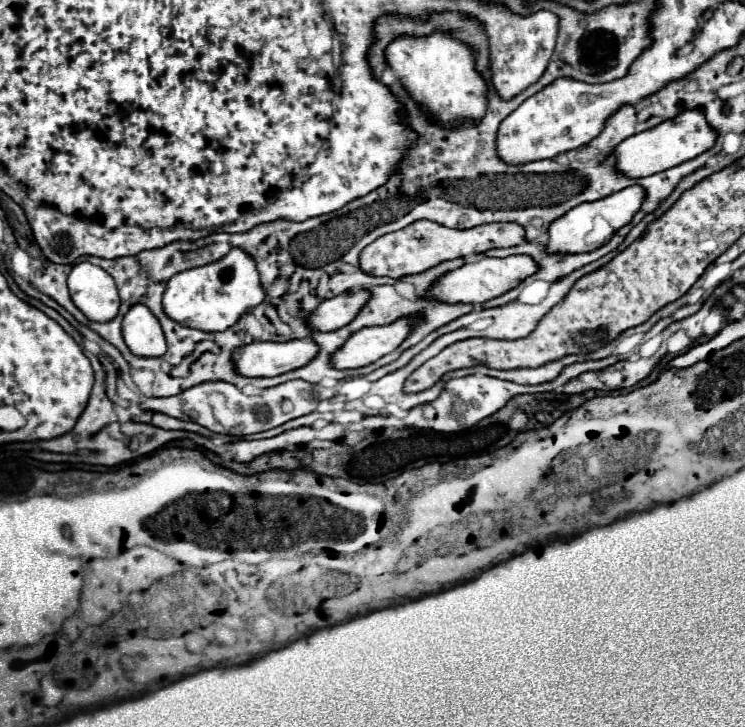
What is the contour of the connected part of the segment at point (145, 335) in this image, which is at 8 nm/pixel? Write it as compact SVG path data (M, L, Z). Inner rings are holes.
M133 305L123 317L123 337L139 357L161 357L167 351L159 319L145 305Z

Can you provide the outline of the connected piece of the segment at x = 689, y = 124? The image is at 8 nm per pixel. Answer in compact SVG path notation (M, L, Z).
M697 109L683 111L675 119L669 119L653 129L637 133L625 139L621 145L617 145L617 169L621 169L621 173L629 173L629 177L647 177L671 169L675 165L681 165L683 161L689 161L709 151L715 145L715 141L717 131L707 123L701 111Z

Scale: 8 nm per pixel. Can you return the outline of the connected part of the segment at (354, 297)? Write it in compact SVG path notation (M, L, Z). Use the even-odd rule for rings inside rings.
M369 289L347 291L333 299L327 299L311 313L309 325L311 329L321 329L321 331L341 329L357 317L357 313L369 303L369 299L371 299Z

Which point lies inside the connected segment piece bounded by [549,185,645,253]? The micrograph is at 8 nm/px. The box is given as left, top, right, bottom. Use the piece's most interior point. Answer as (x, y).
(590, 225)

